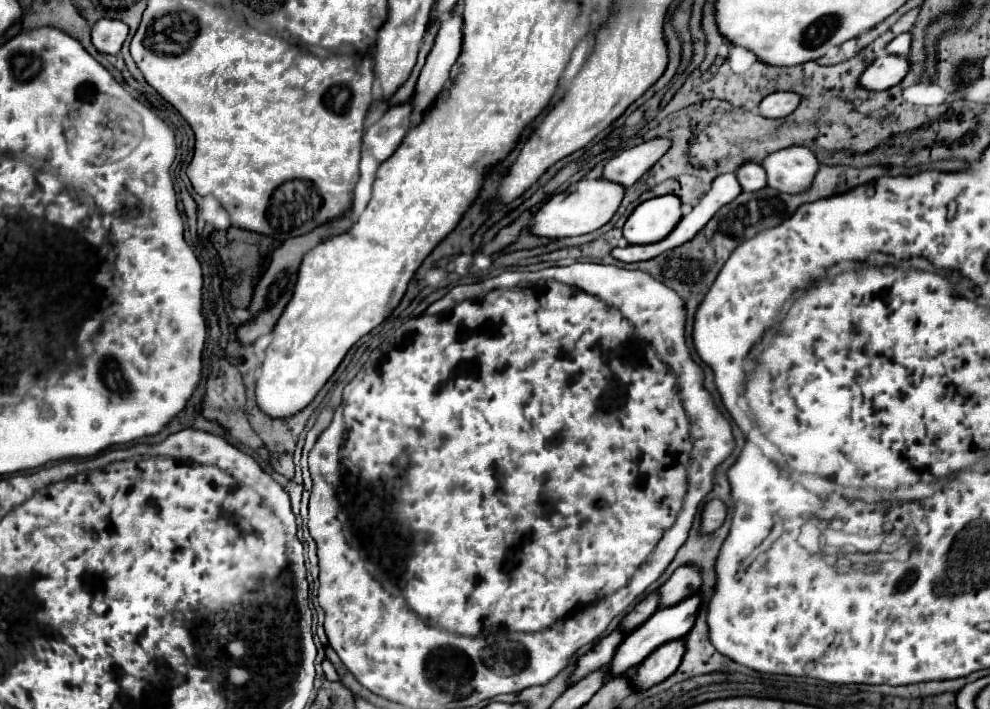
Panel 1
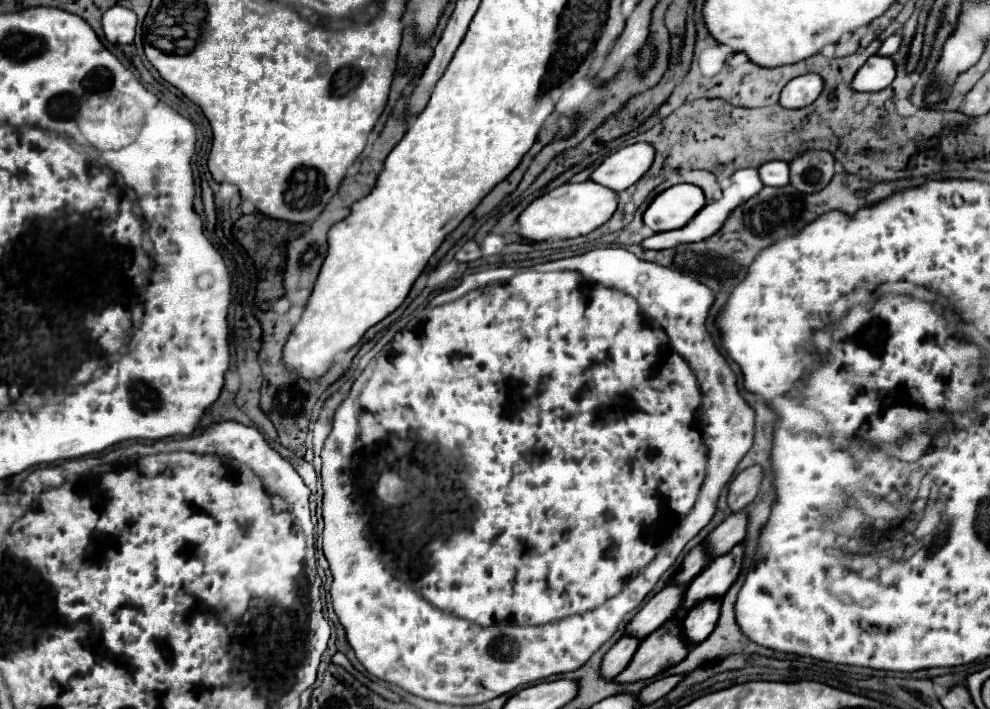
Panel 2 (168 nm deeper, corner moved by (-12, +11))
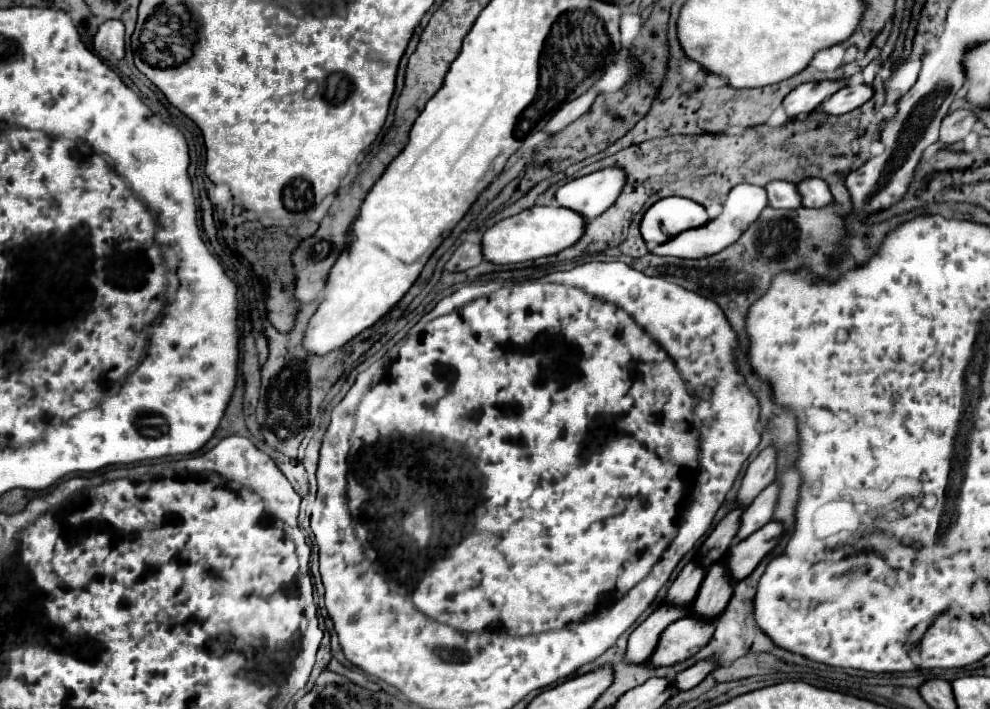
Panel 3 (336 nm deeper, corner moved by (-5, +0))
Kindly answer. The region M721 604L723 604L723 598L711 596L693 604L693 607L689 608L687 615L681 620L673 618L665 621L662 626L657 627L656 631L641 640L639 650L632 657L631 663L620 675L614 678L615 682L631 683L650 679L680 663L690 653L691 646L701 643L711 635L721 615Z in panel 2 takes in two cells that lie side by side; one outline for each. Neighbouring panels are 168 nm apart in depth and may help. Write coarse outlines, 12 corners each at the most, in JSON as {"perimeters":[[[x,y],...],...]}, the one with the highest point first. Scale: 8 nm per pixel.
{"perimeters":[[[711,596],[689,608],[681,619],[691,646],[711,635],[723,598]],[[681,620],[641,640],[616,683],[650,679],[691,651]]]}

